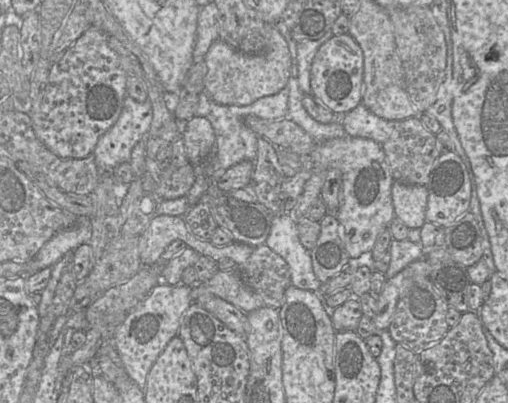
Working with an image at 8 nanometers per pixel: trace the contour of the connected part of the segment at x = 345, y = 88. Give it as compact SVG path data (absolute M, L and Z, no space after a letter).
M349 34L333 35L315 54L310 70L311 94L335 113L345 114L362 100L363 51Z

